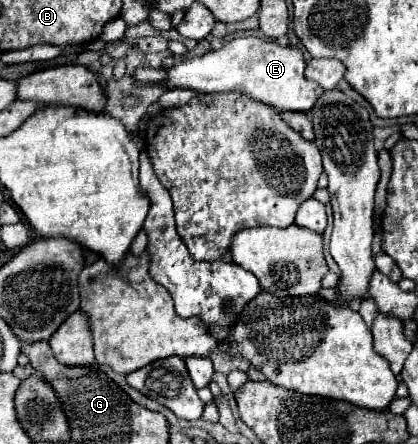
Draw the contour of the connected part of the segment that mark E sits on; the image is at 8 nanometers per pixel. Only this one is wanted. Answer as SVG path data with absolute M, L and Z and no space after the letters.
M240 37L232 39L218 51L208 51L200 57L184 59L178 65L168 67L166 77L160 83L148 81L140 85L164 85L168 89L192 89L200 93L238 89L280 111L310 113L318 99L318 83L304 79L304 65L306 61L298 47L280 47L278 43L260 37Z

